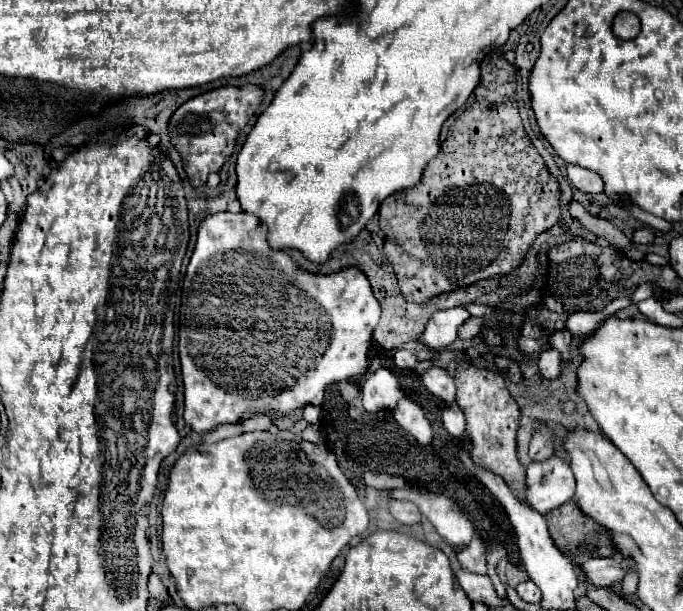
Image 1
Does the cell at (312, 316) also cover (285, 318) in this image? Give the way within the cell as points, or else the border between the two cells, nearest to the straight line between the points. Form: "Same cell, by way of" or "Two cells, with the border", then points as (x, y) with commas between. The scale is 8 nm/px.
Same cell, by way of (299, 317)

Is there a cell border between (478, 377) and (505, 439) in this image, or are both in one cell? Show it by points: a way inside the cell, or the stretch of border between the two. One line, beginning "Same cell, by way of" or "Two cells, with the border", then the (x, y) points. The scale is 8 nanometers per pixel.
Same cell, by way of (491, 406), (498, 435)

